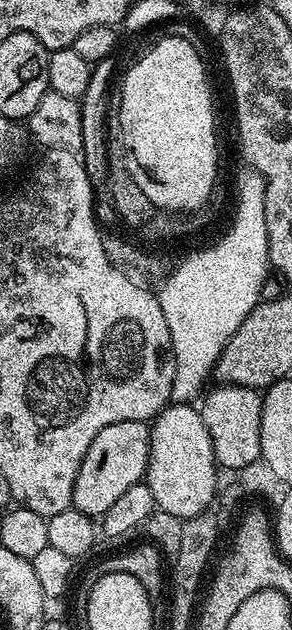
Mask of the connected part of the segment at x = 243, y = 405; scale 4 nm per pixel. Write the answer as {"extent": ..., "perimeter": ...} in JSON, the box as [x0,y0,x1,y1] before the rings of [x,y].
{"extent":[200,385,263,469],"perimeter":[[[215,385],[210,395],[201,399],[200,413],[212,440],[214,461],[224,469],[247,467],[262,457],[262,400],[263,395],[252,387]]]}

